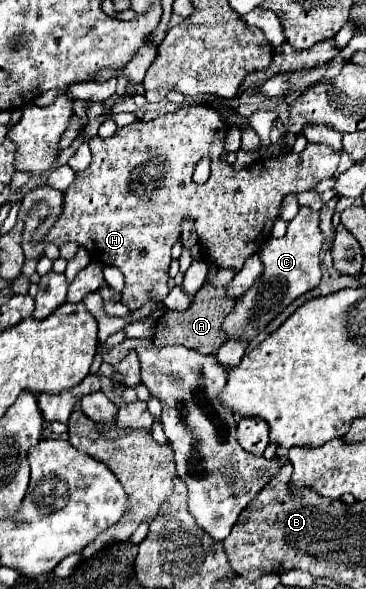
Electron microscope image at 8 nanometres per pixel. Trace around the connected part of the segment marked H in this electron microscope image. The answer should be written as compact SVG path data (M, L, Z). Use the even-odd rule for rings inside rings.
M192 104L182 106L170 114L162 114L148 122L140 120L130 126L124 126L110 138L94 136L90 140L92 162L86 170L76 174L74 182L64 192L62 214L58 216L43 242L34 245L30 242L26 244L28 248L24 248L22 244L23 252L28 250L28 254L40 254L41 258L48 243L64 244L74 240L76 244L84 244L92 260L116 266L124 274L122 304L130 310L138 310L148 300L164 300L168 296L170 248L180 236L180 224L184 216L192 216L196 234L200 238L202 254L214 260L220 268L240 270L244 266L244 260L256 254L260 246L270 238L272 224L280 214L282 198L290 192L310 190L320 180L332 178L340 162L340 152L332 152L328 150L328 146L308 144L300 154L280 154L276 158L257 161L249 168L234 172L232 165L218 160L224 150L226 130L226 122L214 108L206 104ZM204 156L212 158L210 178L204 184L196 184L192 180L192 174L196 164Z

